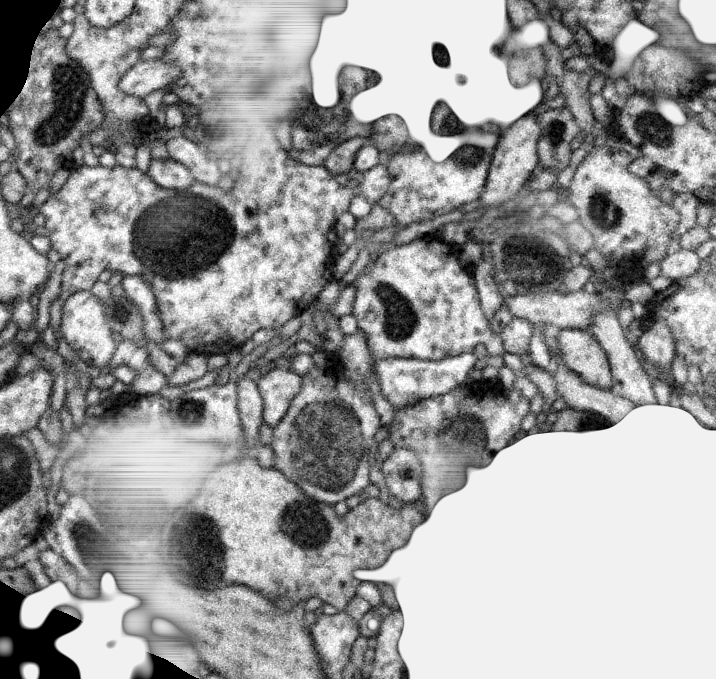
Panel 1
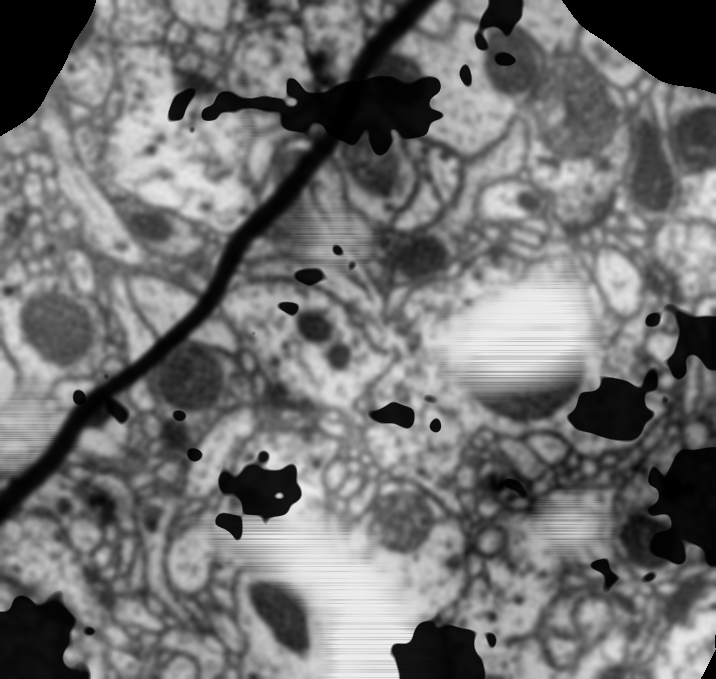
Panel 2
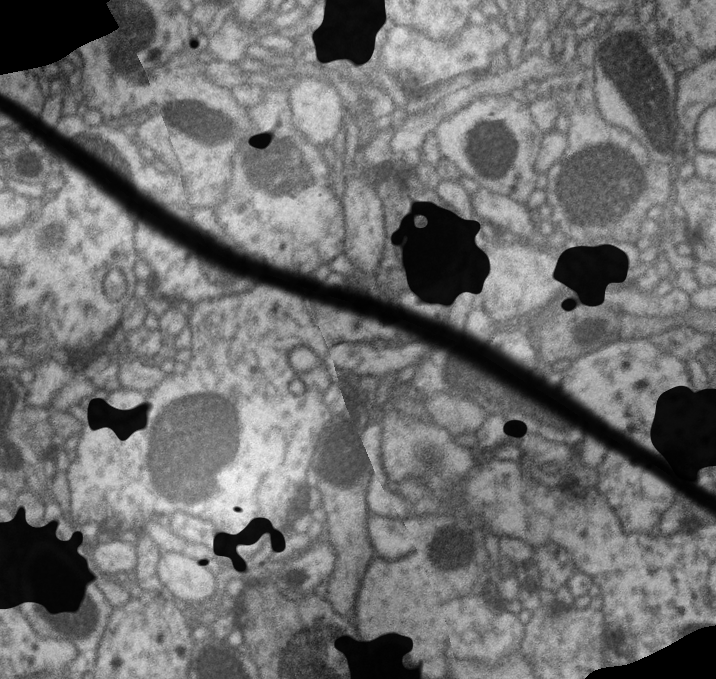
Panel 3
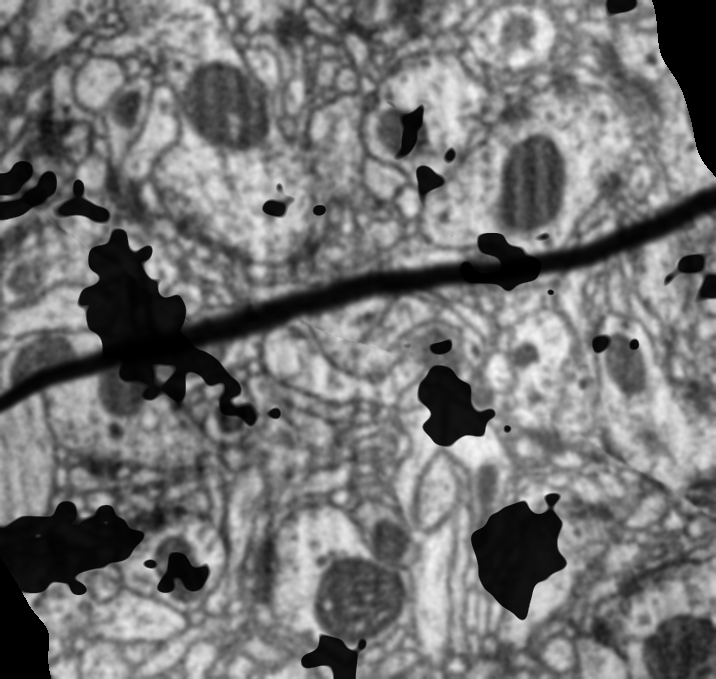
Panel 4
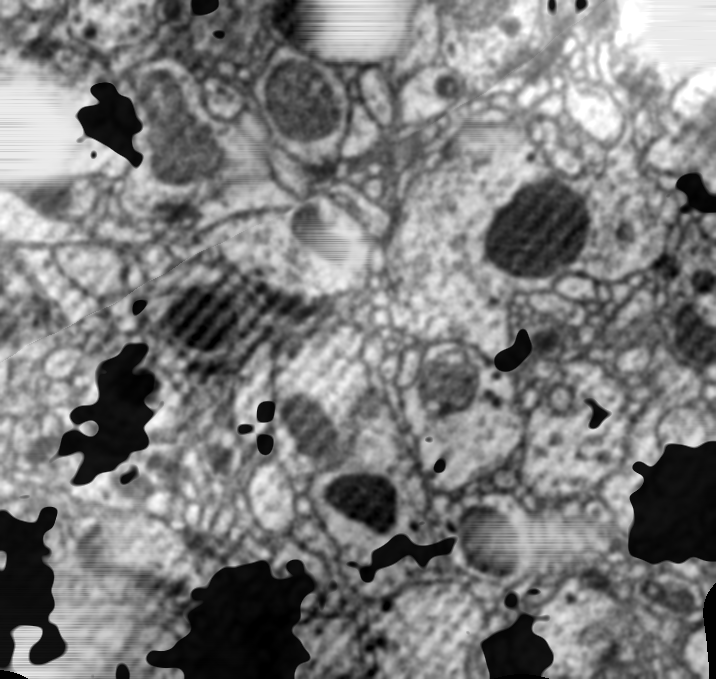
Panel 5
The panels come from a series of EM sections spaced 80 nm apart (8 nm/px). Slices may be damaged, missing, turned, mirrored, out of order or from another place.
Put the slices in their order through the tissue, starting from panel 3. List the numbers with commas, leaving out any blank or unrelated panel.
3, 2, 5, 1, 4

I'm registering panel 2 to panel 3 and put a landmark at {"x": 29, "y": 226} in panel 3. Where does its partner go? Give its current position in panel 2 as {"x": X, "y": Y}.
{"x": 520, "y": 641}

